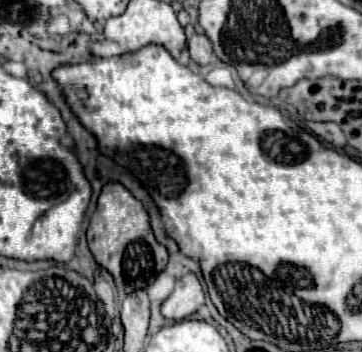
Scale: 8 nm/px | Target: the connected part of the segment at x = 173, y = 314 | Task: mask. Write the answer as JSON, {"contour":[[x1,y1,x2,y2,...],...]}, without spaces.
{"contour":[[193,272,177,280,173,294,163,302,161,314,171,320,185,320,205,304,205,292]]}

